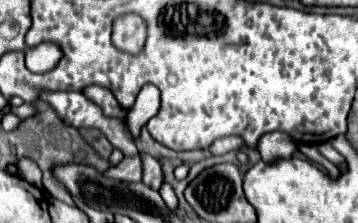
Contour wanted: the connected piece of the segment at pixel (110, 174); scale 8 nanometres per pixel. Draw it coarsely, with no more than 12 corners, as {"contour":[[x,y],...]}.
{"contour":[[138,156],[124,158],[104,176],[120,182],[140,182],[142,164]]}

